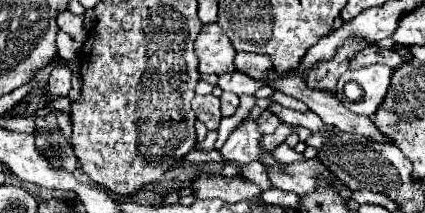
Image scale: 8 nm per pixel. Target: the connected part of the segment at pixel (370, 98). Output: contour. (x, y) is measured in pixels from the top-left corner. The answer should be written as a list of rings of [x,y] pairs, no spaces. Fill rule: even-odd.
[[[371,64],[359,70],[347,70],[339,82],[337,82],[337,98],[343,102],[343,106],[347,106],[351,112],[355,114],[365,114],[365,116],[373,116],[375,110],[379,108],[379,104],[383,102],[387,88],[391,82],[391,68],[389,66],[381,66],[381,64]],[[355,80],[361,90],[363,96],[357,102],[349,102],[343,94],[343,86],[345,82]]]

